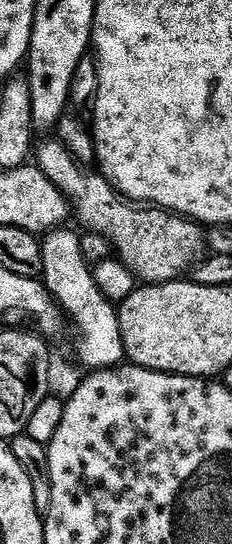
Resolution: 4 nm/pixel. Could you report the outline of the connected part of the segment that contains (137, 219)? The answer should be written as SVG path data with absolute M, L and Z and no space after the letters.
M51 136L43 142L41 139L37 143L37 168L69 199L73 213L78 213L79 220L88 229L103 230L109 234L118 249L117 257L131 269L135 279L146 284L181 279L204 250L199 223L169 210L132 204L131 199L118 193L105 174L97 169L82 170L78 161L76 155L57 137Z

